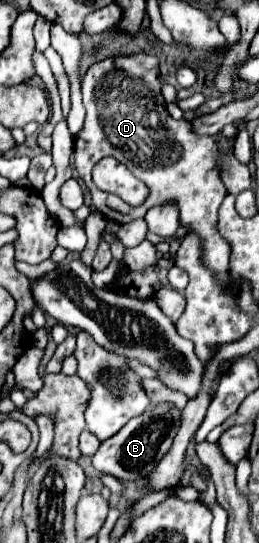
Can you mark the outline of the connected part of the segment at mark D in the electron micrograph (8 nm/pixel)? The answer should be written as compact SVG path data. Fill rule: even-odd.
M149 53L109 57L93 63L87 69L81 81L87 115L81 133L75 137L75 169L85 181L97 211L117 223L129 223L143 217L151 207L175 201L179 207L179 225L201 237L201 255L205 267L227 287L231 285L231 249L217 229L217 209L225 199L227 189L219 171L215 169L219 167L219 155L229 155L233 151L233 139L227 139L223 133L197 135L193 133L193 125L189 121L173 119L165 109L157 73L159 61ZM107 155L113 155L117 161L129 167L135 177L149 185L151 195L143 205L131 207L123 203L121 197L95 187L91 181L91 169Z

